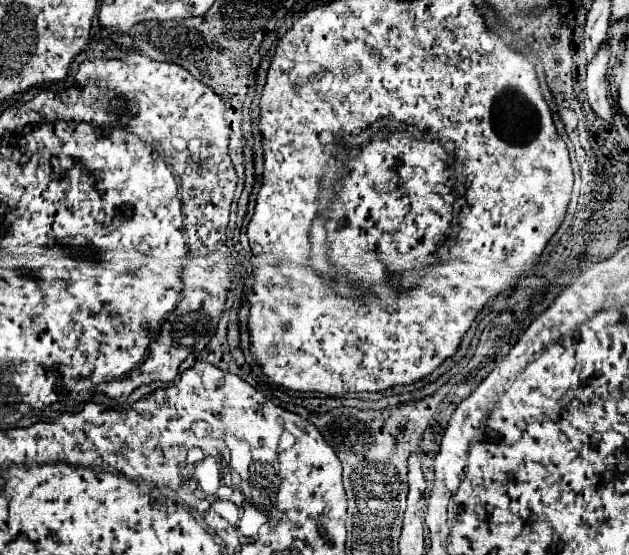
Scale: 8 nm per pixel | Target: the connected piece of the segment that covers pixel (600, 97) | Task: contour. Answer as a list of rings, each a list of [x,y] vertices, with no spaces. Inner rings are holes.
[[[603,41],[601,49],[597,51],[597,57],[593,57],[593,61],[587,65],[587,99],[591,109],[605,121],[611,121],[611,103],[607,99],[607,83],[605,83],[609,55],[611,55],[609,41]]]

